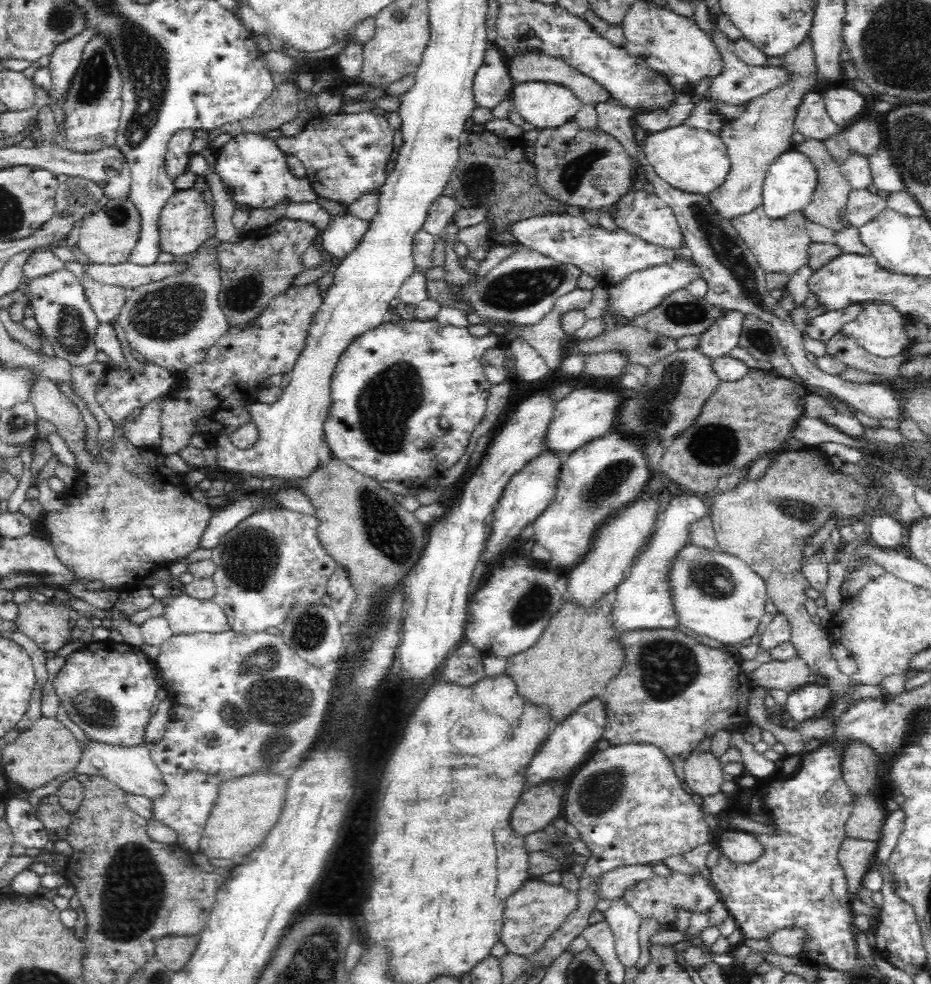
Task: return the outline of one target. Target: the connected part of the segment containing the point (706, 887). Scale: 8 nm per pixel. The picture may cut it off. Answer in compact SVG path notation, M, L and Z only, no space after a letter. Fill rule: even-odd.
M670 872L670 876L652 875L650 878L637 882L621 894L621 901L632 908L641 922L654 921L657 932L664 930L678 931L680 910L688 914L708 914L714 904L718 904L719 894L710 887L708 880L698 874L681 874Z

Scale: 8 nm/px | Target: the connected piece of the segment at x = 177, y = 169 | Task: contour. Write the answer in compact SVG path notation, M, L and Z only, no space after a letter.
M177 130L168 141L165 152L165 171L170 179L176 179L188 169L188 162L191 158L192 149L190 144L194 139L194 130Z

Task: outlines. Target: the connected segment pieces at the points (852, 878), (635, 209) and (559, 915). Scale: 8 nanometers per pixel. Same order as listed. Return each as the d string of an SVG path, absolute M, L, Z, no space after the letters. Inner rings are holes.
M846 836L843 840L837 858L839 865L844 869L850 899L856 898L862 888L863 876L869 871L871 862L875 858L877 842L855 839Z
M644 190L631 191L614 206L613 216L619 229L626 230L626 233L641 238L652 245L677 250L682 246L681 242L684 241L674 212L654 193L649 194Z
M529 879L518 892L512 894L504 906L502 942L508 953L527 957L538 952L549 934L574 910L578 909L578 894L566 889L562 884L552 886L541 880Z

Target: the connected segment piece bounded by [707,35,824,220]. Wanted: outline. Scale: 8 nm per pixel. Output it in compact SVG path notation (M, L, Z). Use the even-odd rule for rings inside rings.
M808 35L802 39L802 42L795 46L790 52L782 56L782 62L779 67L787 74L787 79L778 86L771 88L747 102L743 108L743 114L739 115L733 121L724 121L722 130L719 136L724 141L727 148L728 156L730 157L730 172L726 176L726 181L722 186L714 190L713 193L707 196L710 203L710 211L716 211L720 219L732 220L737 217L749 214L752 210L758 209L758 206L763 204L763 183L765 174L769 166L784 152L792 150L794 145L792 135L798 131L796 127L796 118L798 114L798 106L802 104L802 100L806 94L810 92L822 92L823 83L817 73L816 57L814 57L814 41Z

